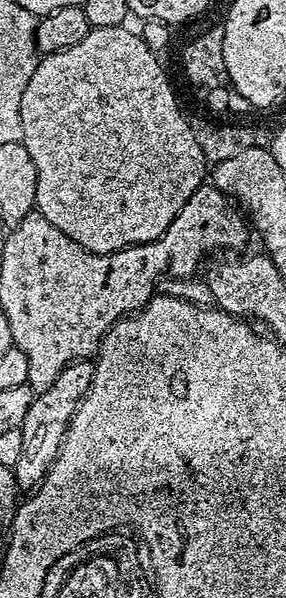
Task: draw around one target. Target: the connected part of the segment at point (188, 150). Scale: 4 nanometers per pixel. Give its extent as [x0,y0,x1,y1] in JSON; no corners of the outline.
[21,25,209,255]

